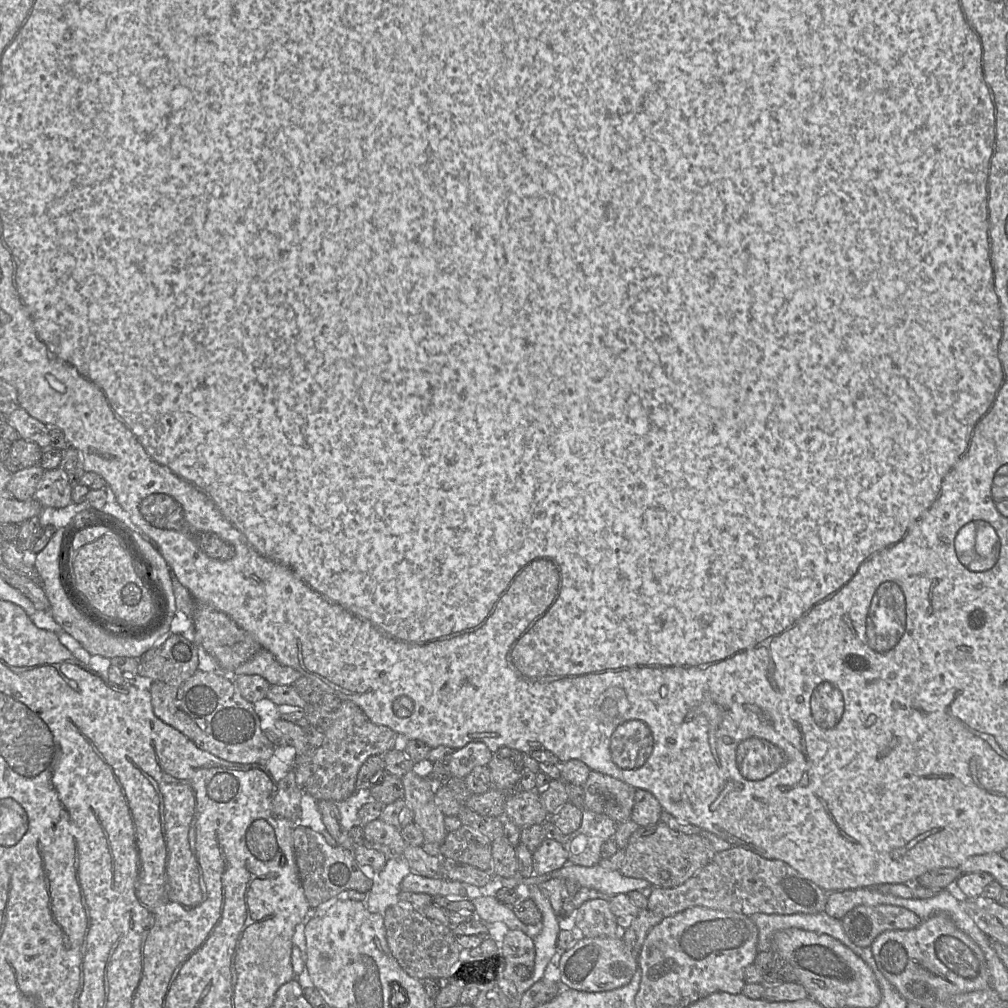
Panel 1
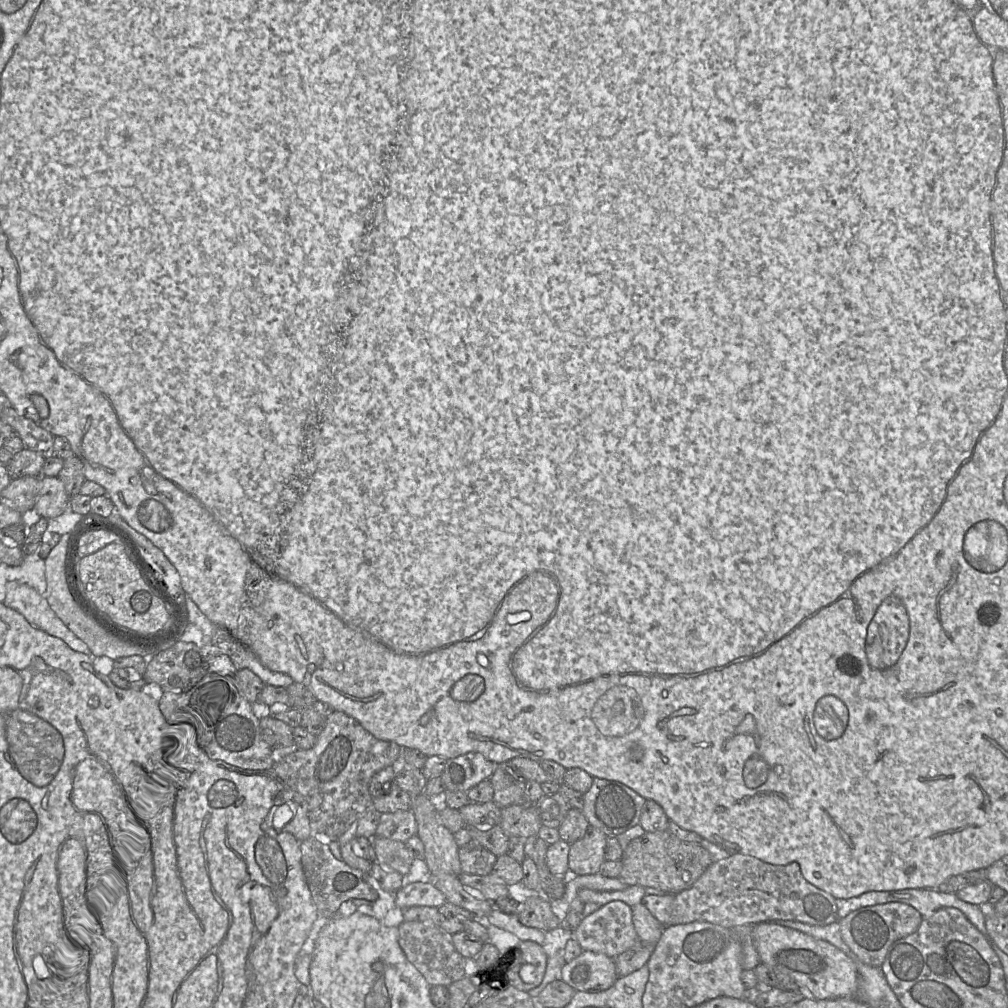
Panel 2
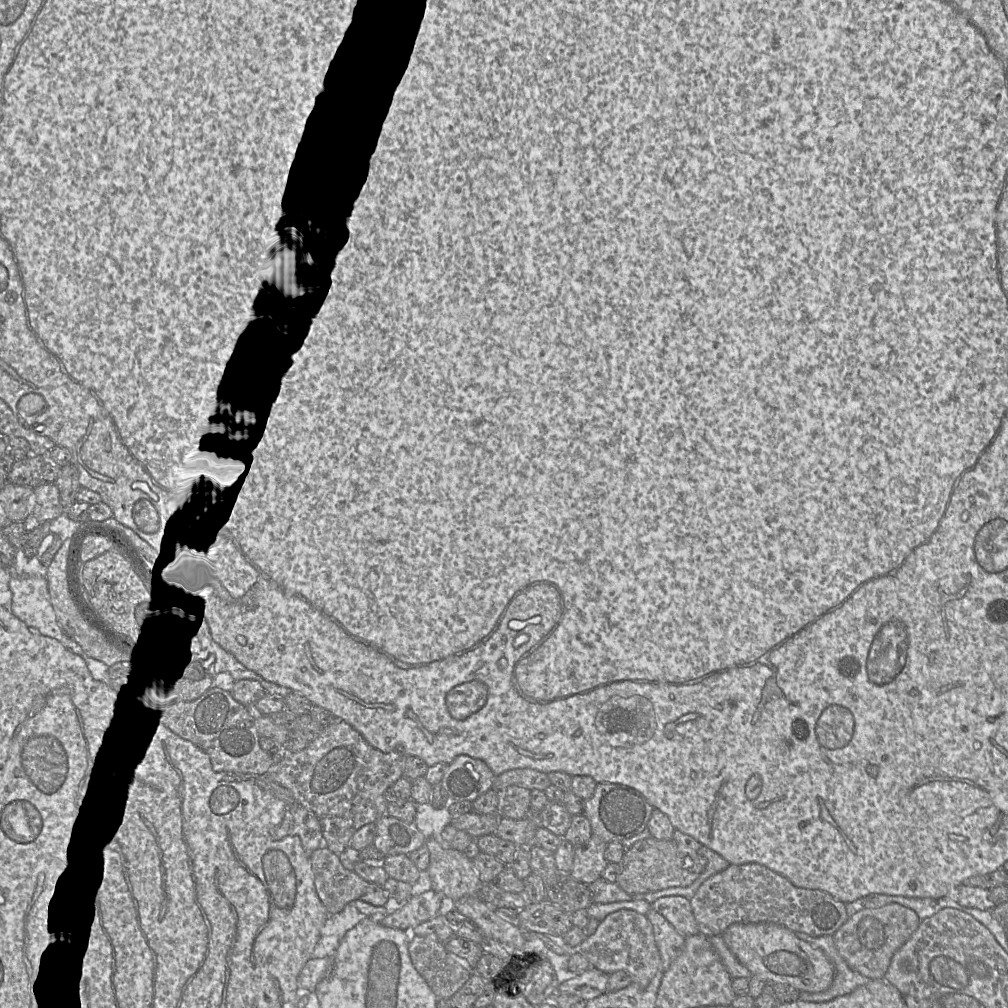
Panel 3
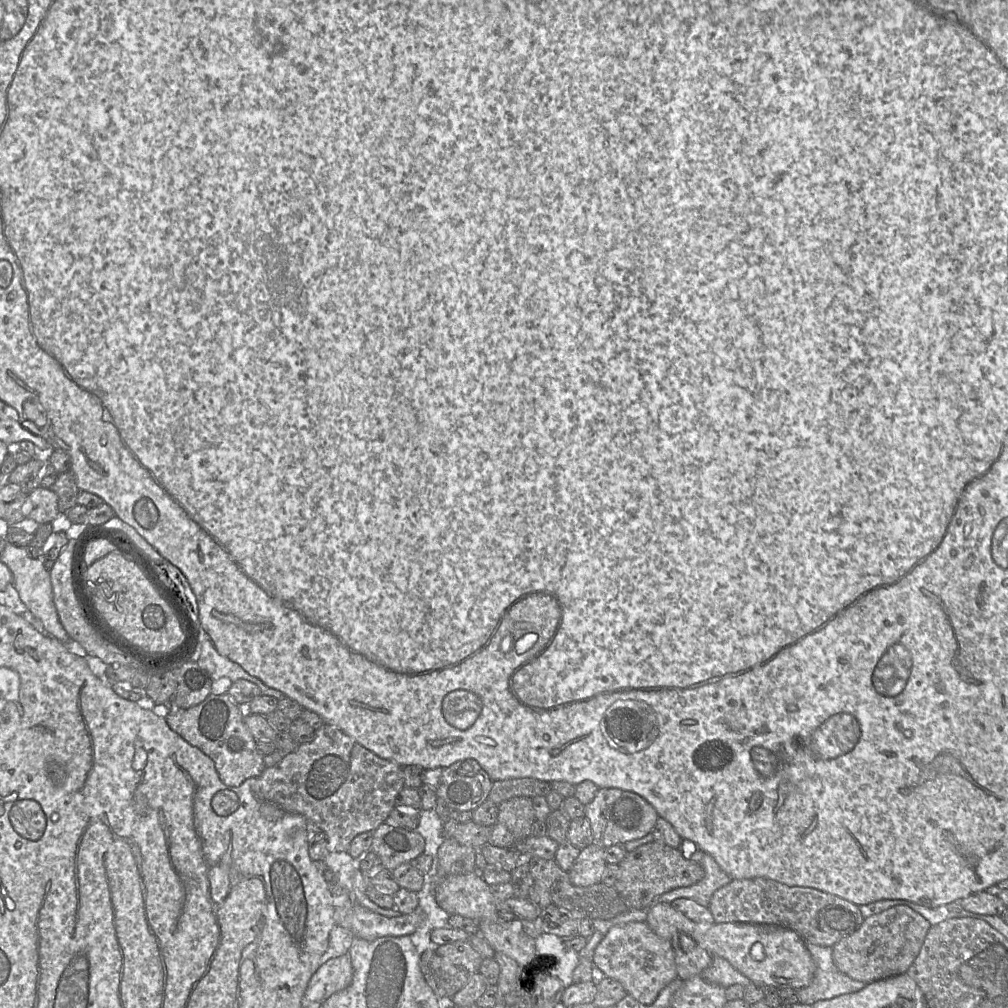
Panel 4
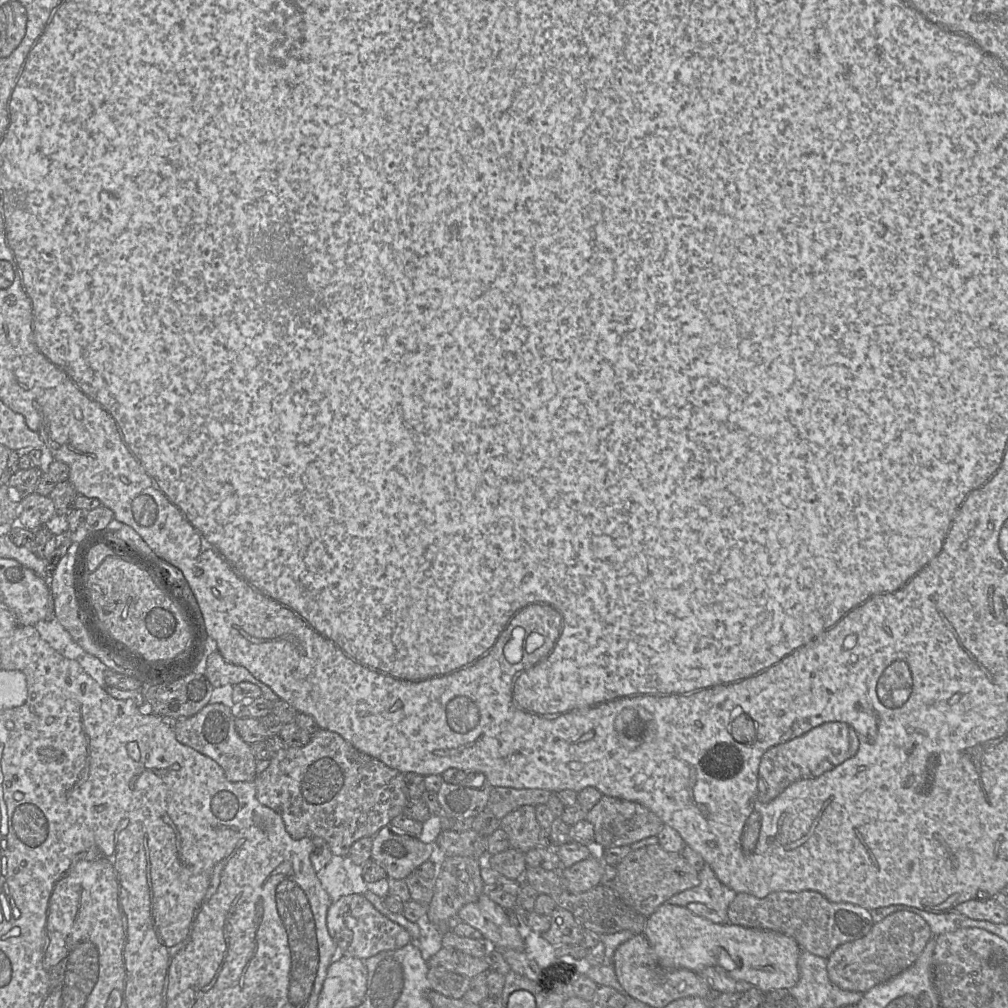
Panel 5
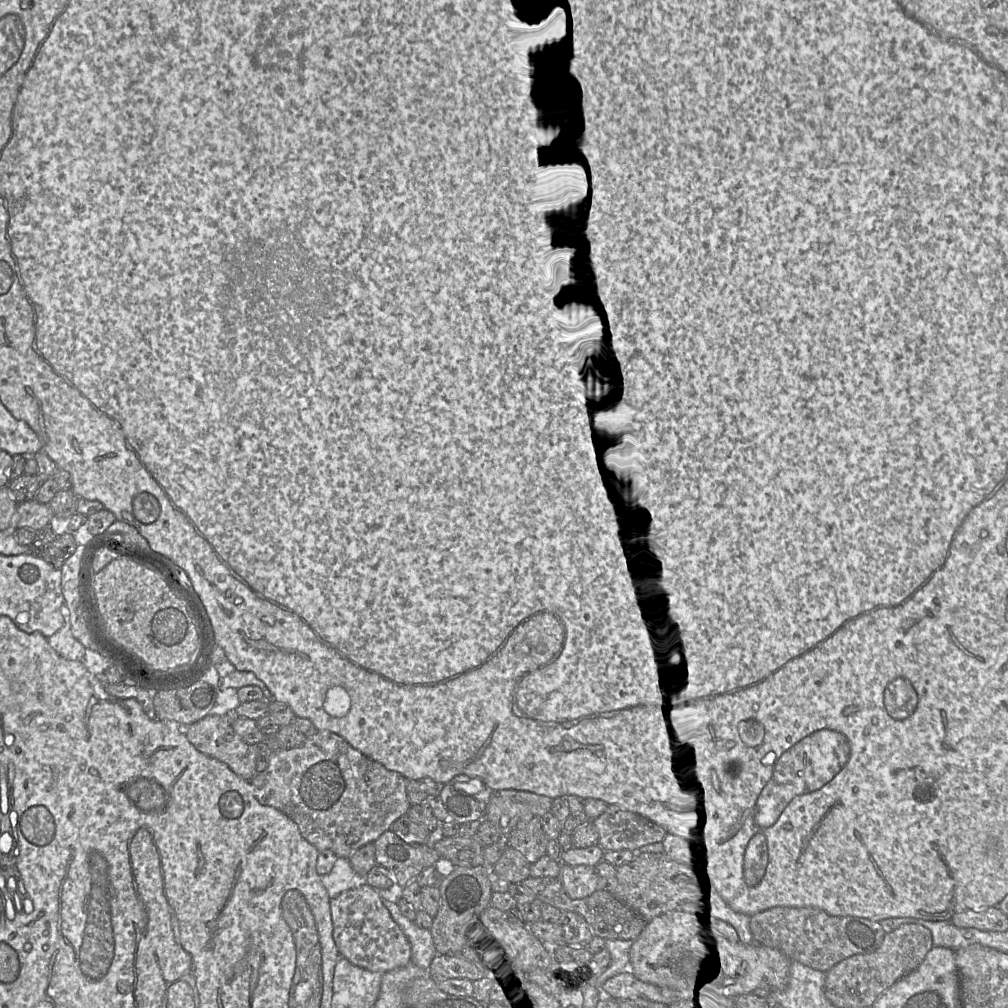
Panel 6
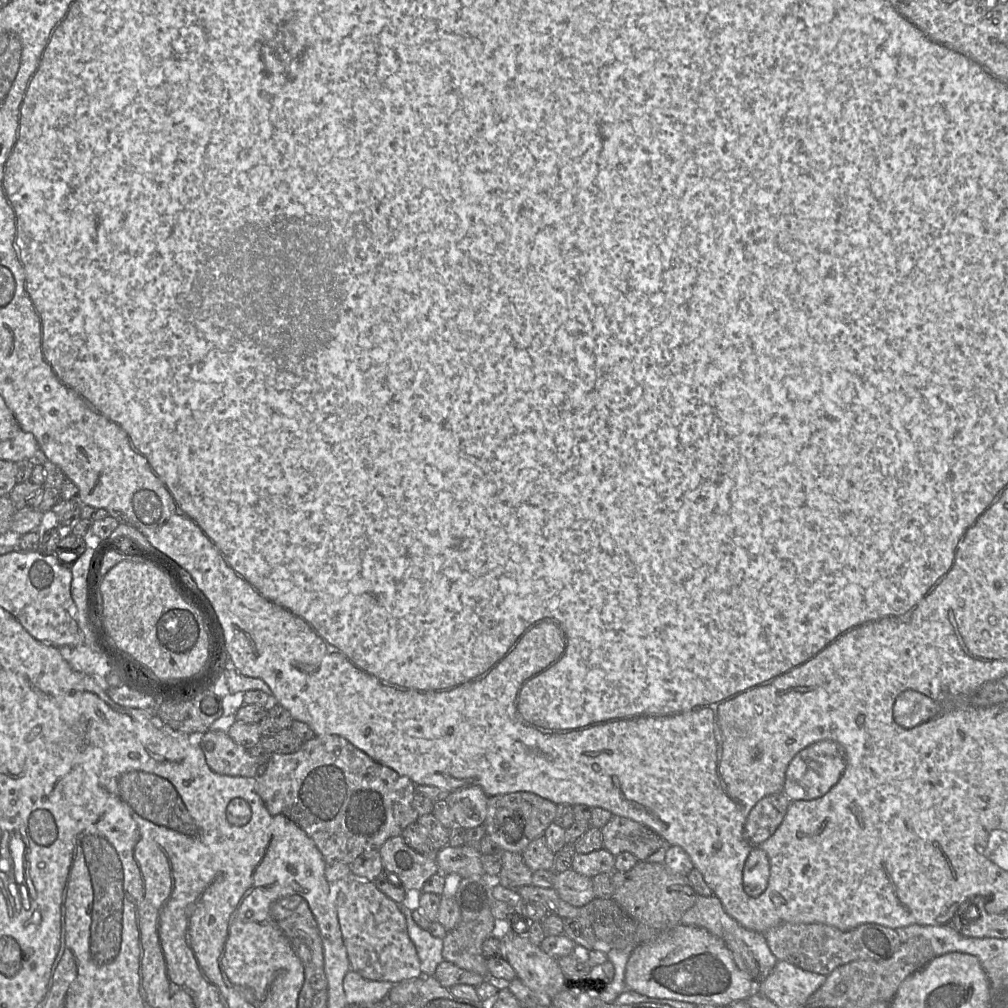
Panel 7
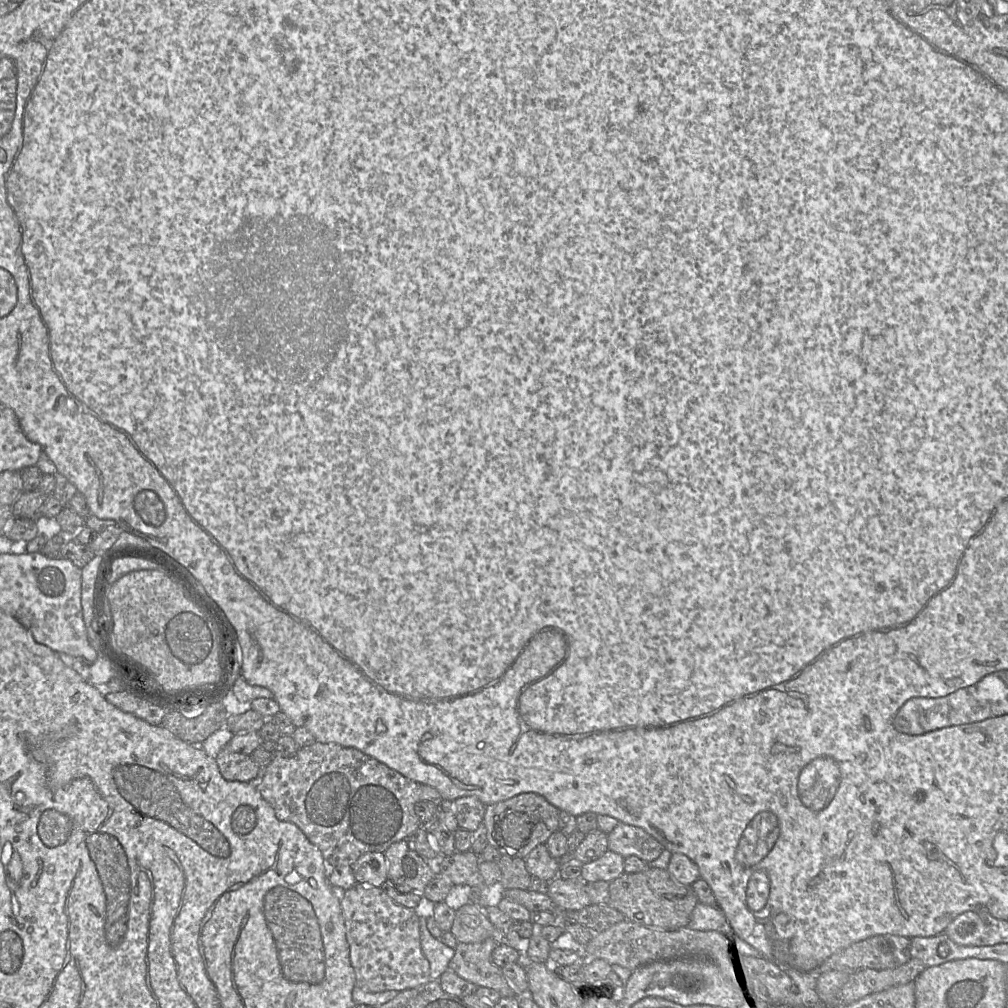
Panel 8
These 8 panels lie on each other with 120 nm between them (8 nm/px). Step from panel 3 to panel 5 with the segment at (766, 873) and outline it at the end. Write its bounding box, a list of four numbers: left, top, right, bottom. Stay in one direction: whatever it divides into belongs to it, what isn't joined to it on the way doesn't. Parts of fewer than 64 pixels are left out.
[728,891,874,959]

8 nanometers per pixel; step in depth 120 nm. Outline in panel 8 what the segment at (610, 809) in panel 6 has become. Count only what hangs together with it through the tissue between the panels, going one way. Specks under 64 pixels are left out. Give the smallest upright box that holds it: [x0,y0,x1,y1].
[607,822,663,863]

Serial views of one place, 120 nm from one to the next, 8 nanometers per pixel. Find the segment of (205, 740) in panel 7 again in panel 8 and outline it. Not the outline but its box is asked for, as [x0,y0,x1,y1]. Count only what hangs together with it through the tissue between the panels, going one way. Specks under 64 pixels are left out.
[216,748,259,782]

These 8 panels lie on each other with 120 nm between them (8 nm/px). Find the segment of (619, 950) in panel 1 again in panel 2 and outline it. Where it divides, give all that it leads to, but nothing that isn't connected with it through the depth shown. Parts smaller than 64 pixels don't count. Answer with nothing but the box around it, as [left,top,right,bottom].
[561,951,618,993]

